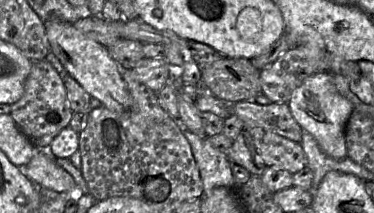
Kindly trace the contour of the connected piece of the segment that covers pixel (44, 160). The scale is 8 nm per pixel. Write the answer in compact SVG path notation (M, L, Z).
M51 147L38 148L31 161L26 166L19 166L20 172L31 180L36 186L56 192L69 192L75 189L76 183L73 177L60 167L55 161L56 157L51 152Z

